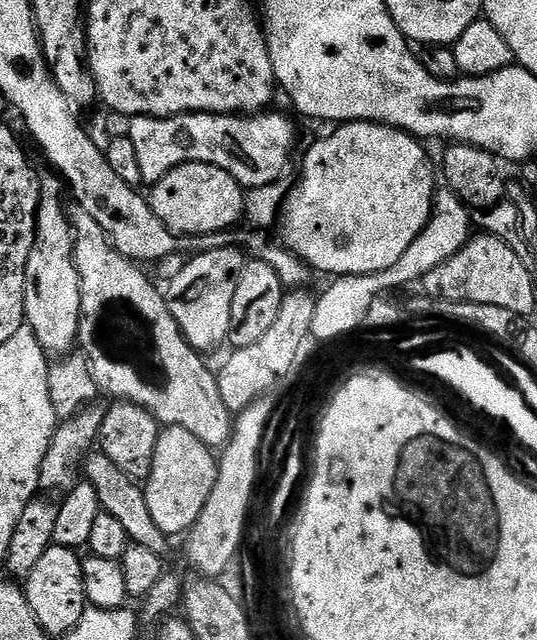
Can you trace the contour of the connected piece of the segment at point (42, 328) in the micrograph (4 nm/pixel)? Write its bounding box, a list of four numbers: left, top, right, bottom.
[24,174,82,358]

